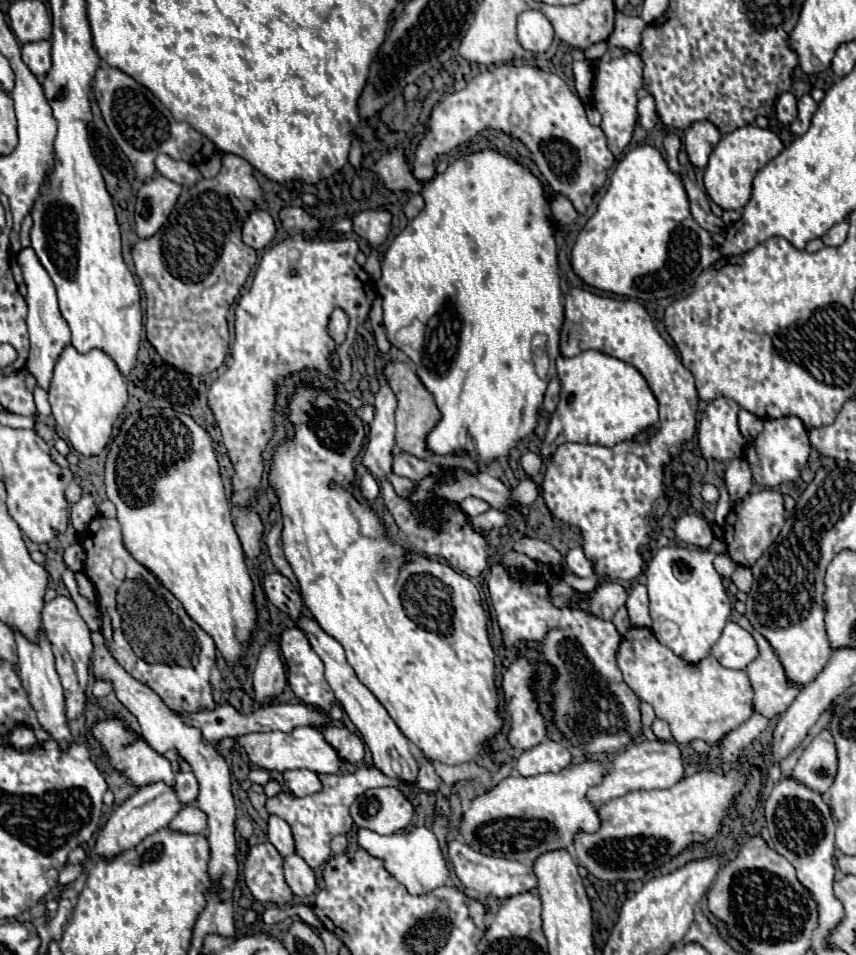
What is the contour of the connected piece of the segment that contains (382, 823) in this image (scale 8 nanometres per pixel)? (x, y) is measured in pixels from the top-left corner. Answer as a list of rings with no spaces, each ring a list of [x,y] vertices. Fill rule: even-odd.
[[[393,786],[373,788],[353,802],[351,818],[359,828],[367,828],[377,834],[395,834],[409,826],[413,806]]]

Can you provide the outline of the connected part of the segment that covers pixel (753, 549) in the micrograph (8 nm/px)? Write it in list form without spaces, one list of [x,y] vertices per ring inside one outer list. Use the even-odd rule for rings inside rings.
[[[765,488],[749,494],[745,500],[735,504],[735,508],[729,512],[725,520],[723,536],[727,544],[727,554],[731,556],[733,562],[741,566],[753,566],[761,558],[761,554],[775,542],[783,524],[785,524],[785,510],[783,510],[783,494],[779,490]]]

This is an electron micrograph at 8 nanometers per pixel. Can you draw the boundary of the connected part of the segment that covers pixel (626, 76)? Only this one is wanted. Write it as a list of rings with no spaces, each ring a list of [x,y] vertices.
[[[613,48],[613,52],[597,60],[593,98],[595,98],[595,108],[603,118],[601,130],[605,132],[607,146],[615,158],[621,158],[623,150],[633,138],[637,126],[637,90],[641,88],[643,88],[643,60],[637,54]]]

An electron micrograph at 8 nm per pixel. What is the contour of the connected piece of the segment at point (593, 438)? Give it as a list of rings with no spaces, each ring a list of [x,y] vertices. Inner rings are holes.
[[[585,350],[575,358],[557,358],[557,374],[563,382],[561,388],[561,400],[557,404],[557,410],[551,416],[549,428],[547,428],[547,436],[545,442],[541,446],[541,456],[547,460],[551,458],[551,454],[563,444],[563,442],[585,442],[585,444],[603,444],[603,446],[613,446],[617,442],[623,440],[633,440],[637,434],[641,434],[643,430],[647,430],[649,426],[659,422],[659,402],[655,398],[655,394],[651,392],[647,380],[643,378],[643,374],[617,358],[605,356],[601,352],[595,350]]]

